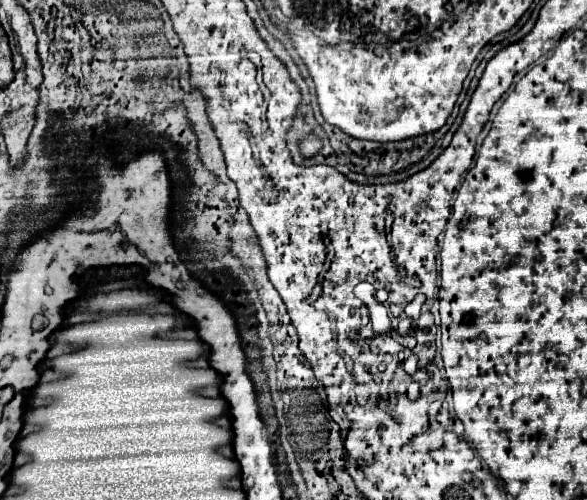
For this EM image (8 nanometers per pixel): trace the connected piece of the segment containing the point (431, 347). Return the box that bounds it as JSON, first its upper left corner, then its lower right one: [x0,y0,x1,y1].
[412,343,436,369]

